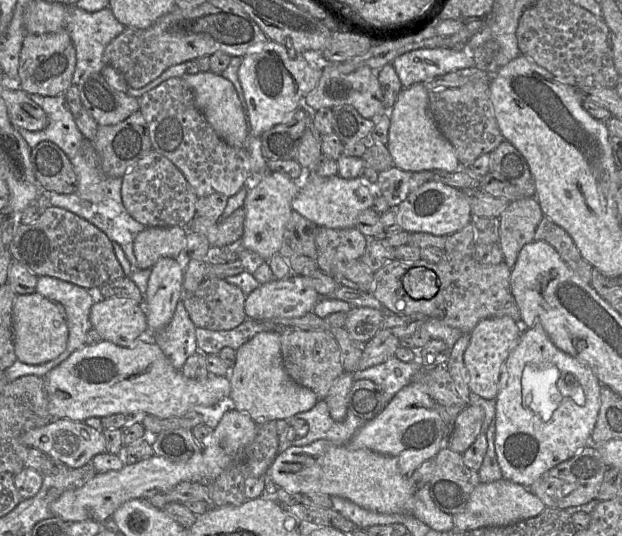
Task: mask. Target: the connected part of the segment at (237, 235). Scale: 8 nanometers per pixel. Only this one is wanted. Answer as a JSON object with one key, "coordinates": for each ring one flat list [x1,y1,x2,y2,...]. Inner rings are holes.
{"coordinates":[[241,207,224,219,211,220,195,216,185,228,205,236,212,247,222,248,241,241,244,233,244,220,245,211]]}

